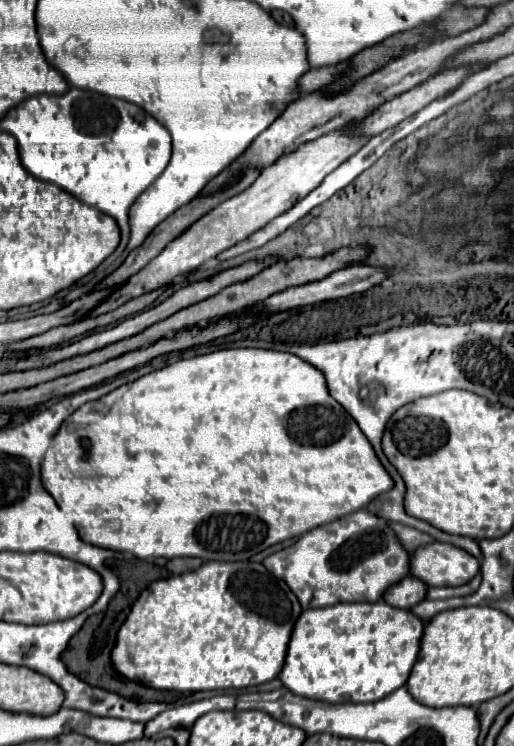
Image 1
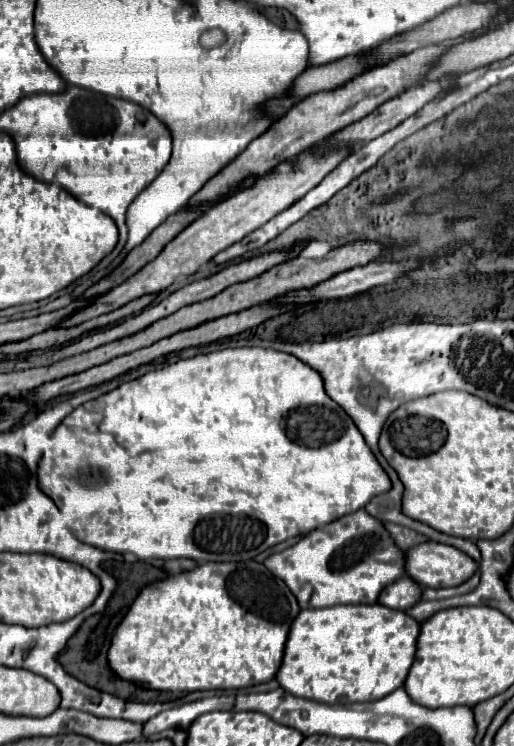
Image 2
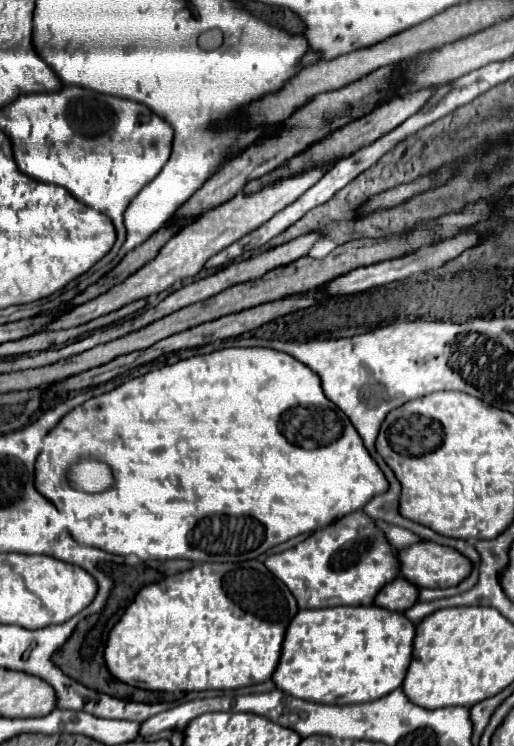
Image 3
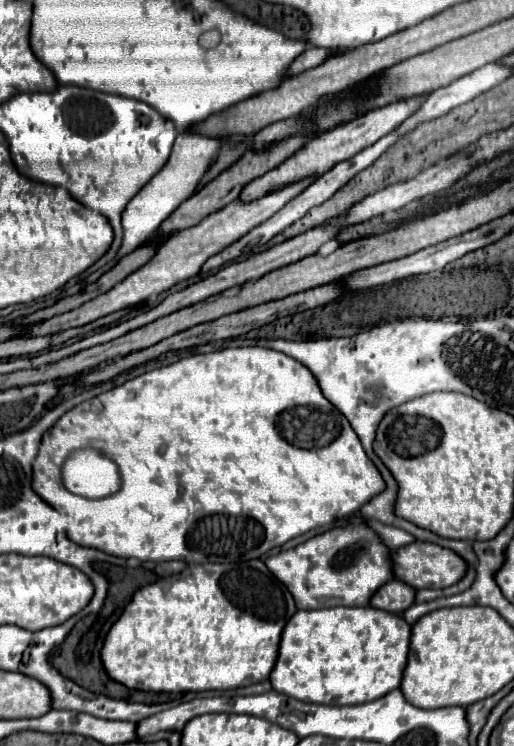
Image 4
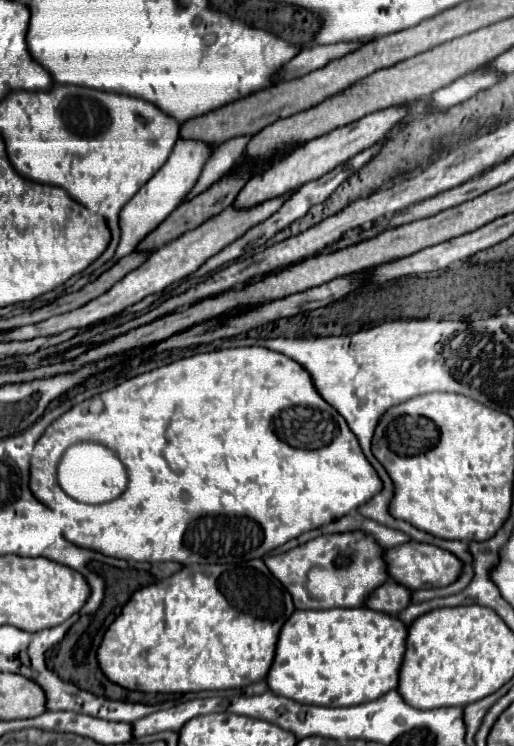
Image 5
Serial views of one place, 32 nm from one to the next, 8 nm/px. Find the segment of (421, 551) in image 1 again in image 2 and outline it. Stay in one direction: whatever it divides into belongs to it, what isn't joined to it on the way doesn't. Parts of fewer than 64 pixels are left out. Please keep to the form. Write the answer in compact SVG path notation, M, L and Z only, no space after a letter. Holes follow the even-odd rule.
M422 542L404 552L408 578L428 588L448 588L466 582L476 562L464 552L438 542Z

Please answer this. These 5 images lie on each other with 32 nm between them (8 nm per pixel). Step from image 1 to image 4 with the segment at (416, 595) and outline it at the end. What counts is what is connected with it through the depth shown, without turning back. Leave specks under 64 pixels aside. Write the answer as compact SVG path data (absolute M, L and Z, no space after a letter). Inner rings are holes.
M396 578L388 580L370 598L370 606L386 612L396 612L396 614L402 614L412 602L414 602L414 588L410 588L408 584L402 584Z

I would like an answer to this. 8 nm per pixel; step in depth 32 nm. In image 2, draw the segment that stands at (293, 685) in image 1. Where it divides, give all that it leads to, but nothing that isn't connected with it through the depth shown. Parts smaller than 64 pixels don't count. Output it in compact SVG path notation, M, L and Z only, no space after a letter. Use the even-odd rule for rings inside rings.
M340 604L330 608L300 610L292 622L284 658L276 672L278 684L294 696L326 702L326 704L350 704L350 702L372 702L388 696L400 688L414 662L416 638L420 624L402 610L390 610L382 604Z

